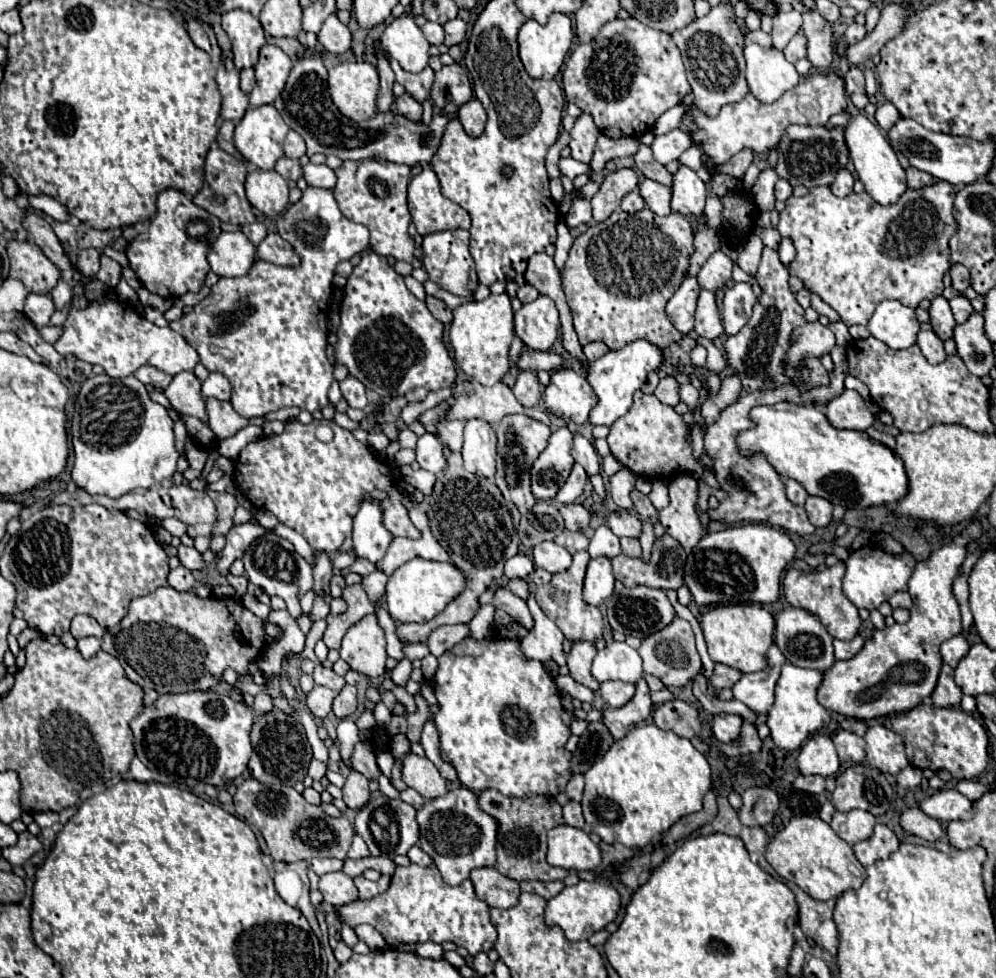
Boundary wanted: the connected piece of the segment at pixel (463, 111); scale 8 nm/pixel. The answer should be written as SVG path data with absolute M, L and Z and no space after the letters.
M475 97L469 99L465 105L461 105L461 109L459 109L459 121L463 123L465 131L473 137L479 137L483 133L485 119L487 119L485 109L483 109L481 101L477 101Z

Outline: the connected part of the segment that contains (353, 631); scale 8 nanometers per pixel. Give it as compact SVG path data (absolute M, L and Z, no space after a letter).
M369 613L347 631L339 653L351 669L377 679L385 673L385 645L385 631L379 625L377 613Z

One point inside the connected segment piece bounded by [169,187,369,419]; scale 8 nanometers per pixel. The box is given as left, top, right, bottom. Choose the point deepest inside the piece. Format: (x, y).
(265, 331)

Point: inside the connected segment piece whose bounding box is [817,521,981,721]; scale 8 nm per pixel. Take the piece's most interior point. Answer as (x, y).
(897, 668)

